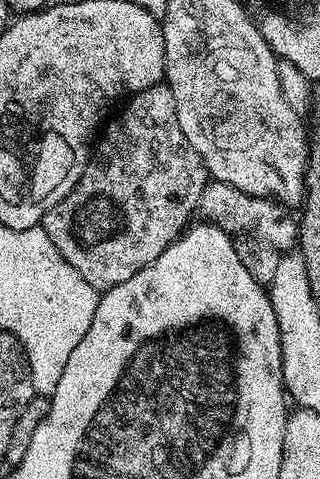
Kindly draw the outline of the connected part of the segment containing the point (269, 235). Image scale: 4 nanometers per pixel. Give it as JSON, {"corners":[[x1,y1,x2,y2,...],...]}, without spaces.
{"corners":[[212,182,208,190,201,193,198,214,208,223,213,223,232,237,254,237,271,245,280,253,287,253,296,246,299,237,299,224,296,216,282,203,274,199,262,199,245,193,228,183]]}

